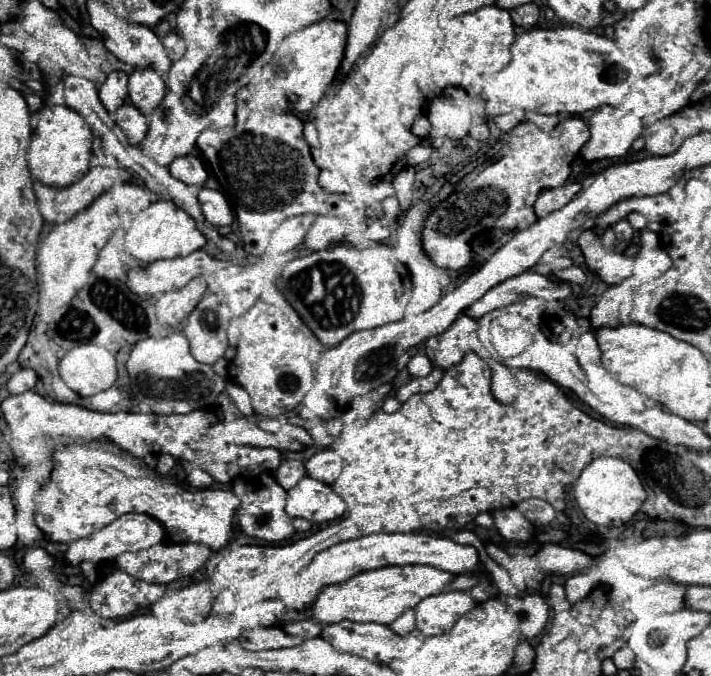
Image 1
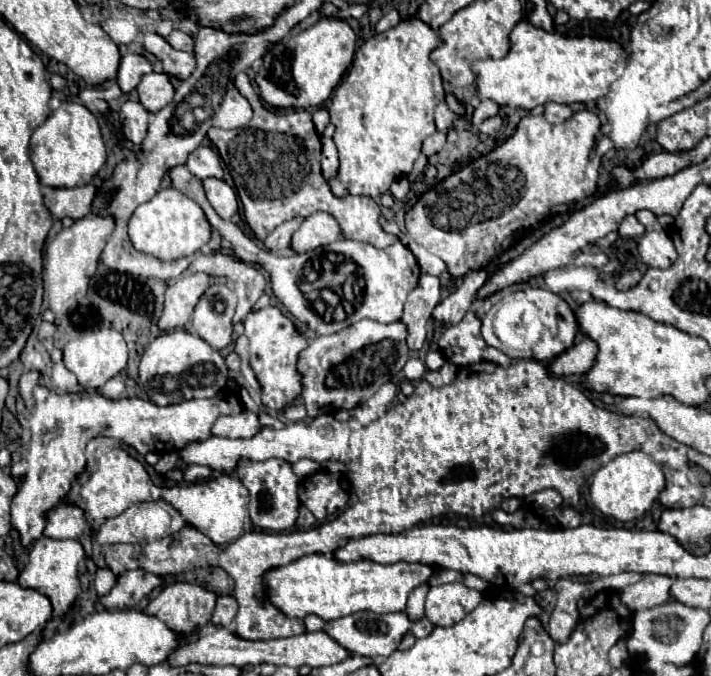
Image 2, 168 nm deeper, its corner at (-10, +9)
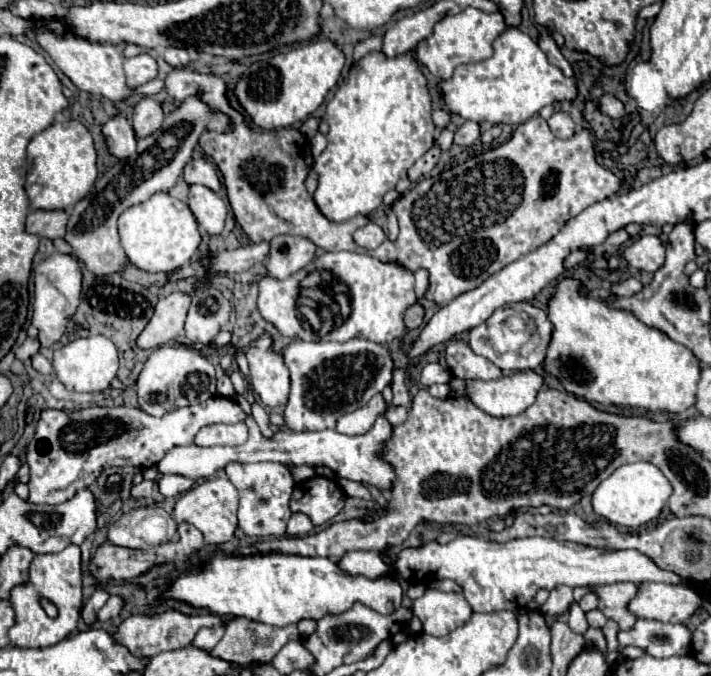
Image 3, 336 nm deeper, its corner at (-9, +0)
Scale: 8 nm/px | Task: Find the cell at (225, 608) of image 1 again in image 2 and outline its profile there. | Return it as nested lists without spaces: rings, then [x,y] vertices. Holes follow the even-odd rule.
[[[221,595],[221,597],[217,597],[217,605],[215,605],[215,611],[213,611],[211,623],[229,627],[229,623],[235,619],[235,613],[237,613],[237,601],[235,601],[235,597]]]

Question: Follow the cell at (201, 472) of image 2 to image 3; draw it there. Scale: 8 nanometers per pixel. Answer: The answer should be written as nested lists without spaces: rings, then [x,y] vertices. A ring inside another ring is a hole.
[[[162,476],[158,480],[158,490],[166,498],[176,498],[182,492],[190,490],[192,486],[194,486],[194,482],[190,478],[184,478],[184,476]]]

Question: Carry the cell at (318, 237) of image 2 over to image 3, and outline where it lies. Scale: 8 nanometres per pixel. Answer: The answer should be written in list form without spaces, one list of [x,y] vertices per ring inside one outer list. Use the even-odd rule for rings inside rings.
[[[274,236],[270,240],[266,276],[270,278],[288,278],[302,270],[314,258],[316,246],[300,236]]]

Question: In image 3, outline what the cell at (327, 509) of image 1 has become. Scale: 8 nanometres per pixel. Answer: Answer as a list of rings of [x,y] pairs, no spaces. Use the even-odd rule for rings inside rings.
[[[314,476],[294,486],[290,510],[306,514],[314,526],[322,526],[344,508],[344,502],[346,494],[334,480]]]

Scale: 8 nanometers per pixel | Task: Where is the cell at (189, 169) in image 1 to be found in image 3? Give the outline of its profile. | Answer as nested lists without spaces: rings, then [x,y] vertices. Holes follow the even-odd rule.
[[[192,158],[184,166],[184,180],[188,184],[208,186],[214,192],[220,190],[220,178],[218,178],[218,172],[216,172],[216,164],[208,158]]]

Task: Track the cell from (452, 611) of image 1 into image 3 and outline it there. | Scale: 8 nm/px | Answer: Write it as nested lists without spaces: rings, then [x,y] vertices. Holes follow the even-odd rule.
[[[426,590],[424,596],[412,604],[412,612],[420,618],[424,634],[432,636],[446,636],[472,616],[472,608],[460,592],[440,590]]]

